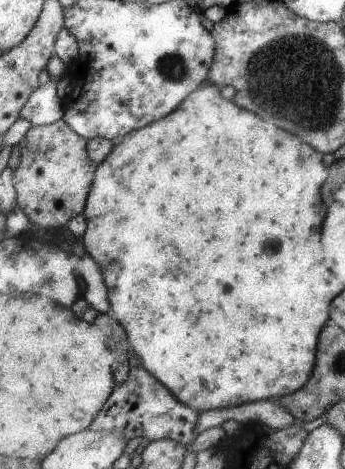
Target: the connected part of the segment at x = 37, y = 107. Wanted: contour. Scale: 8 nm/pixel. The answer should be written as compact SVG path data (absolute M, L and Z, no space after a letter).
M58 81L46 82L28 99L20 118L28 120L32 126L48 125L64 116L65 101L58 98Z

